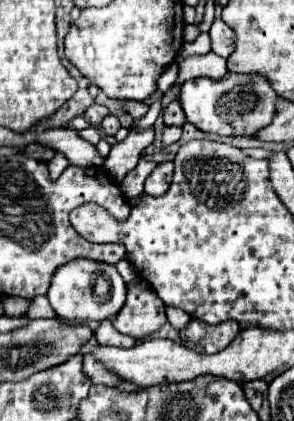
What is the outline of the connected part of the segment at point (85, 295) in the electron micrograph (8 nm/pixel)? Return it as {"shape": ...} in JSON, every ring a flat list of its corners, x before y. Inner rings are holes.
{"shape":[[75,258,73,262,59,266,51,278,47,298,55,314,63,320,83,322,83,320,105,320,113,318,125,304,125,282,115,266,107,262,93,262,89,258]]}

